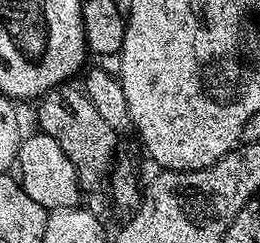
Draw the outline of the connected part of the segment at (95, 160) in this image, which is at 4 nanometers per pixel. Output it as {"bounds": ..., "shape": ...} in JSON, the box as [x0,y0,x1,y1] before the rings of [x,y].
{"bounds":[36,83,119,187],"shape":[[[73,83],[58,85],[36,102],[36,128],[51,135],[51,139],[55,139],[55,143],[63,147],[63,155],[71,159],[82,186],[89,187],[99,184],[101,180],[102,184],[110,176],[118,156],[119,134],[105,122],[99,111],[95,111],[95,103],[91,103],[91,99],[75,86]]]}

